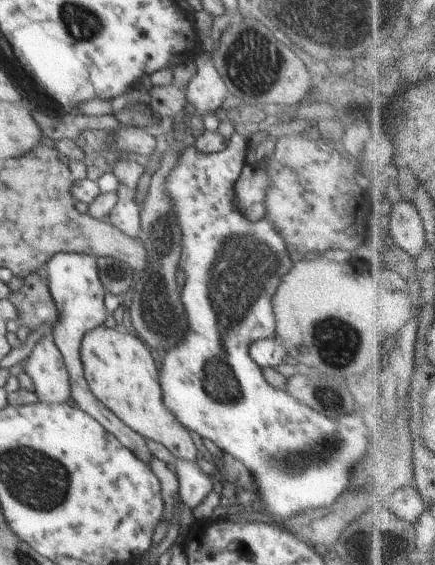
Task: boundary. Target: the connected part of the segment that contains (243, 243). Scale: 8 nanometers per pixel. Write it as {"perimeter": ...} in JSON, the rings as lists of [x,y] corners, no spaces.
{"perimeter":[[[234,132],[227,143],[225,149],[213,152],[213,153],[201,153],[199,149],[195,149],[192,145],[188,145],[181,149],[181,155],[179,155],[179,163],[175,164],[175,169],[171,169],[169,177],[167,177],[167,193],[173,201],[173,207],[175,207],[175,217],[177,217],[177,223],[179,223],[179,233],[181,233],[181,257],[179,257],[178,269],[181,270],[185,275],[185,284],[181,291],[181,299],[183,299],[183,309],[185,309],[185,315],[187,315],[187,323],[189,324],[188,335],[185,335],[171,351],[167,351],[164,359],[161,361],[161,369],[159,370],[159,383],[163,390],[163,403],[167,406],[167,409],[175,415],[175,419],[187,429],[200,435],[203,439],[209,439],[213,441],[217,447],[223,450],[224,453],[229,453],[237,461],[241,461],[243,465],[249,470],[249,473],[253,475],[255,479],[255,485],[257,485],[257,495],[259,495],[259,501],[263,505],[263,509],[267,511],[273,518],[276,519],[291,519],[299,513],[305,513],[309,509],[325,509],[325,507],[331,507],[337,497],[343,493],[343,491],[349,488],[349,473],[355,467],[355,463],[358,462],[374,462],[380,468],[393,468],[395,463],[395,446],[396,446],[396,421],[394,416],[366,416],[358,407],[351,405],[344,411],[339,412],[339,417],[326,417],[322,413],[317,413],[315,409],[299,403],[291,393],[287,393],[287,390],[275,389],[273,385],[269,385],[261,372],[261,368],[253,359],[248,352],[248,346],[254,341],[259,339],[269,339],[275,337],[275,316],[273,308],[271,307],[271,299],[275,295],[283,276],[286,276],[293,263],[289,258],[289,249],[287,248],[287,241],[281,239],[275,229],[267,223],[267,219],[259,219],[259,221],[249,221],[235,204],[235,182],[241,175],[243,166],[246,164],[246,153],[248,150],[248,138]]]}

